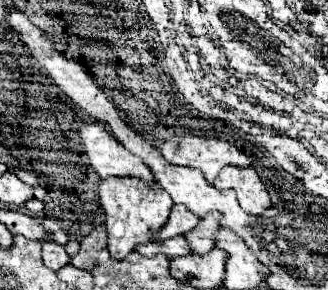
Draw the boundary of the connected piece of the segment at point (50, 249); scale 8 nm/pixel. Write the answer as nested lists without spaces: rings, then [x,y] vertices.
[[[42,242],[42,260],[54,272],[60,270],[62,266],[70,264],[70,258],[64,252],[64,246],[60,246],[56,242]]]

